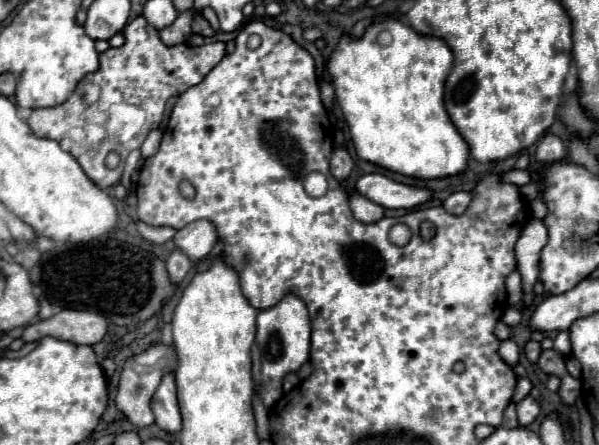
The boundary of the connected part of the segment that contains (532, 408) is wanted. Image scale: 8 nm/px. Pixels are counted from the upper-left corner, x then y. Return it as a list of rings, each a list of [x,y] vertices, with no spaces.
[[[527,395],[523,401],[517,403],[517,417],[521,425],[529,425],[535,421],[535,417],[539,415],[539,401],[533,399],[531,395]]]

